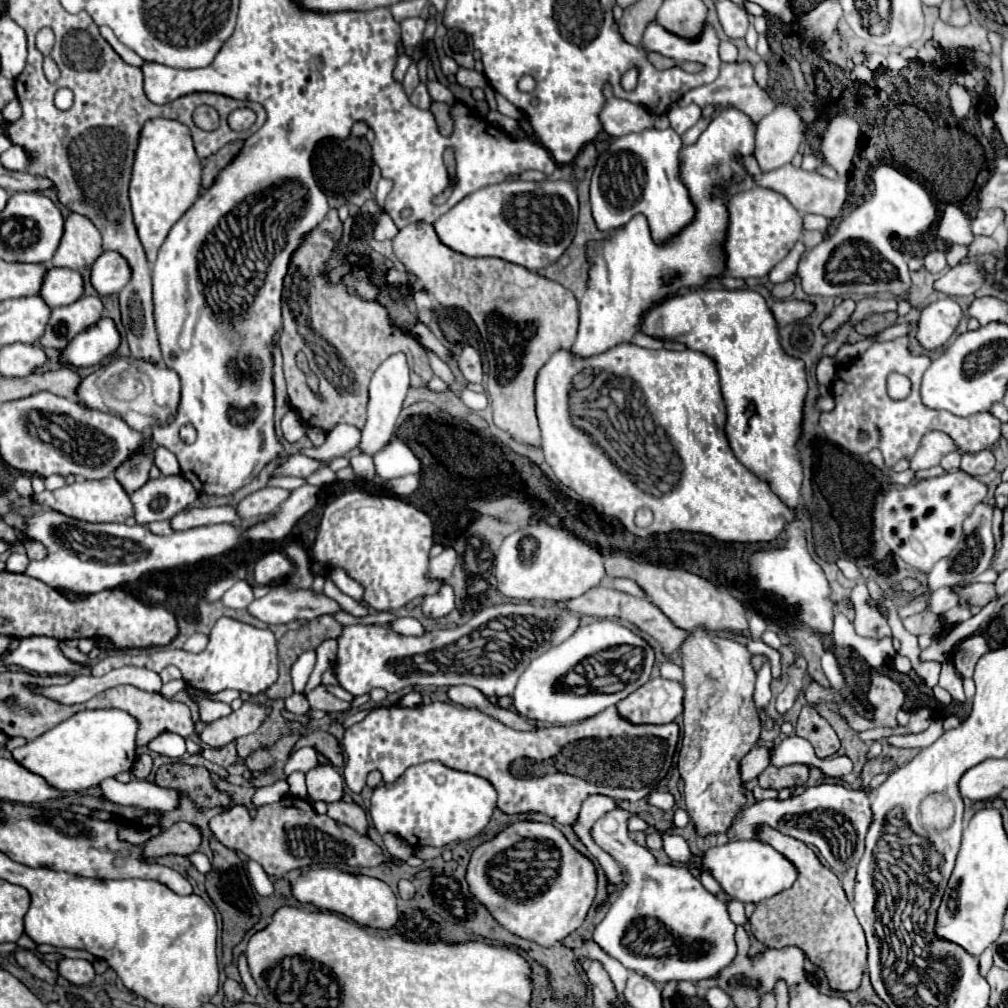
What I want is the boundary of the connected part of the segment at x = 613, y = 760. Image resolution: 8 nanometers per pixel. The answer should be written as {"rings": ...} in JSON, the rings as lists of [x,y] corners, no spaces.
{"rings":[[[436,701],[432,705],[420,705],[414,709],[390,705],[370,711],[364,721],[346,729],[342,739],[342,747],[348,757],[344,765],[344,781],[350,791],[360,793],[366,785],[366,775],[374,769],[382,773],[386,783],[392,783],[412,765],[426,761],[440,761],[446,767],[468,771],[490,781],[498,791],[498,807],[504,813],[538,811],[554,819],[556,823],[574,825],[580,813],[580,805],[592,793],[602,793],[612,799],[640,801],[650,791],[654,791],[672,765],[676,743],[678,743],[676,723],[632,725],[618,715],[616,707],[608,707],[606,711],[590,719],[566,727],[542,727],[526,733],[506,727],[504,723],[496,721],[494,717],[478,709],[470,709],[454,703]]]}

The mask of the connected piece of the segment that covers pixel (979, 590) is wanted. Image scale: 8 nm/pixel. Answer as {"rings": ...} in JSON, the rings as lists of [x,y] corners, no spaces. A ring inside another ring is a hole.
{"rings":[[[974,583],[970,587],[964,587],[964,589],[958,589],[960,593],[960,603],[966,605],[972,603],[972,605],[986,605],[990,599],[994,599],[994,585],[992,583]]]}

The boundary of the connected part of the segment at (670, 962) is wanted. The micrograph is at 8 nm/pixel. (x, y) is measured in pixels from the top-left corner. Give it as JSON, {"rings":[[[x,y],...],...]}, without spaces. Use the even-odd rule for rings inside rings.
{"rings":[[[616,807],[614,811],[608,811],[604,817],[600,817],[598,825],[592,829],[594,841],[626,871],[626,887],[612,899],[604,921],[594,929],[594,941],[624,967],[634,969],[636,973],[642,973],[656,983],[696,983],[704,977],[716,975],[736,955],[736,925],[728,917],[726,903],[708,893],[702,883],[686,869],[656,863],[654,855],[646,847],[640,847],[628,839],[626,821],[630,815],[632,813],[626,809]],[[656,877],[662,877],[662,883],[658,883]],[[650,921],[660,925],[660,937],[670,933],[668,939],[660,939],[660,955],[640,953],[640,949],[646,947],[646,941],[654,937]]]}

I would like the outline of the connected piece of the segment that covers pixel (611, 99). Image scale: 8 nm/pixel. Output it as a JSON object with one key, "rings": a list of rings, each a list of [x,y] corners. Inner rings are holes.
{"rings":[[[609,83],[604,86],[604,96],[607,100],[606,107],[600,113],[600,119],[606,133],[614,137],[622,137],[632,131],[650,129],[654,125],[652,113],[648,113],[644,107],[634,105],[630,101],[616,99]]]}

